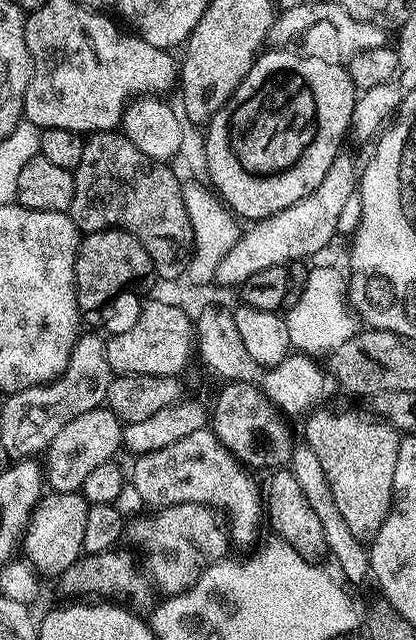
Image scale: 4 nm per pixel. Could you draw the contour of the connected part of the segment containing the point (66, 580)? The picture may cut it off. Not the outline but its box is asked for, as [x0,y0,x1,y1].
[59,550,159,617]

